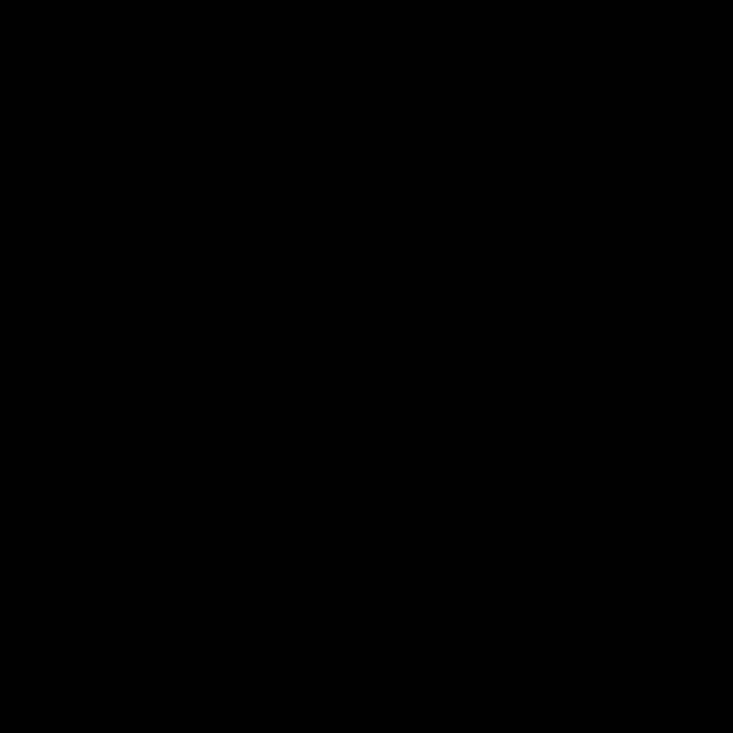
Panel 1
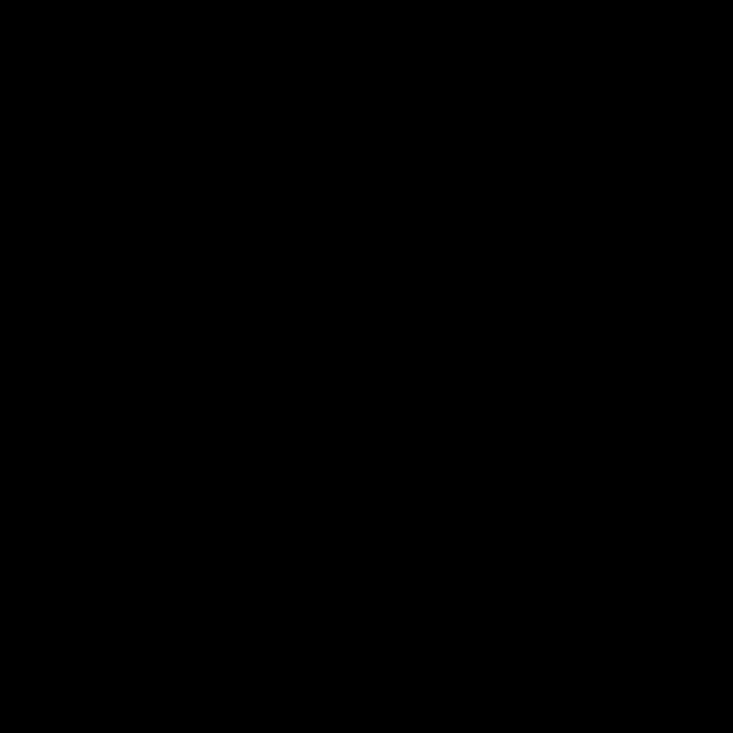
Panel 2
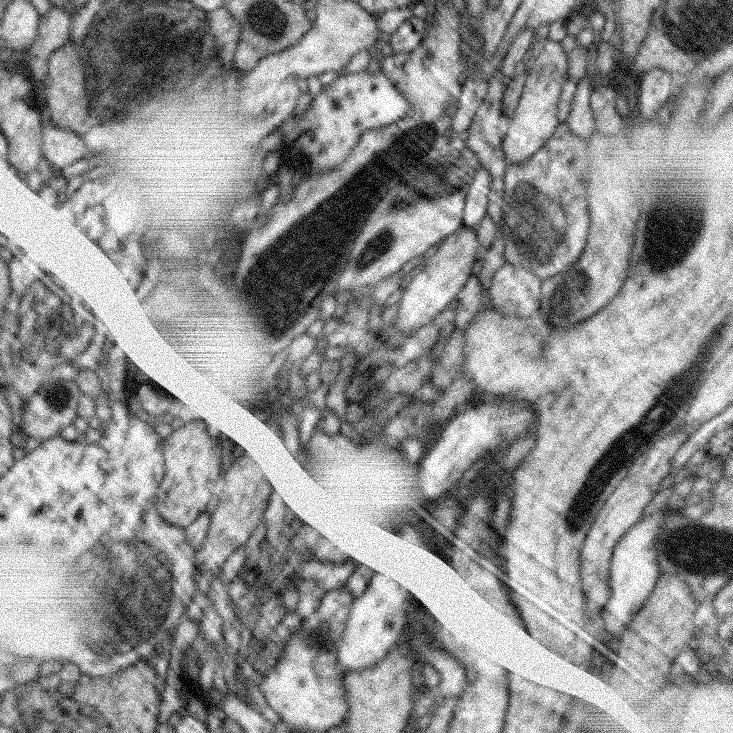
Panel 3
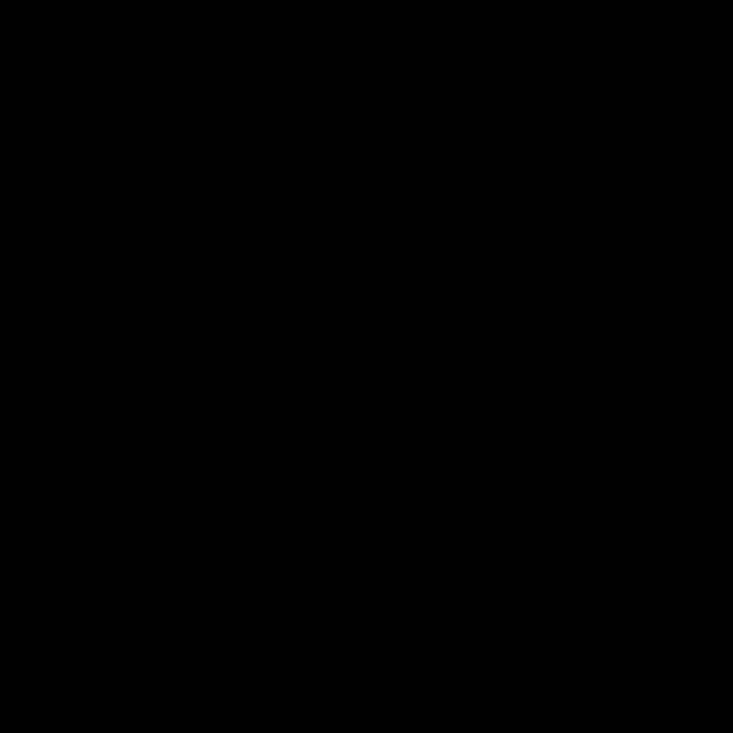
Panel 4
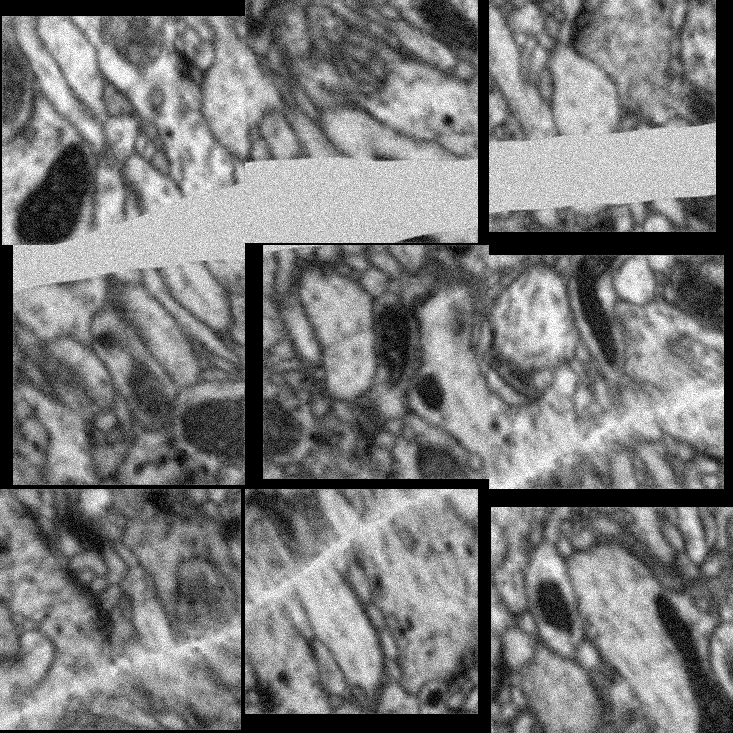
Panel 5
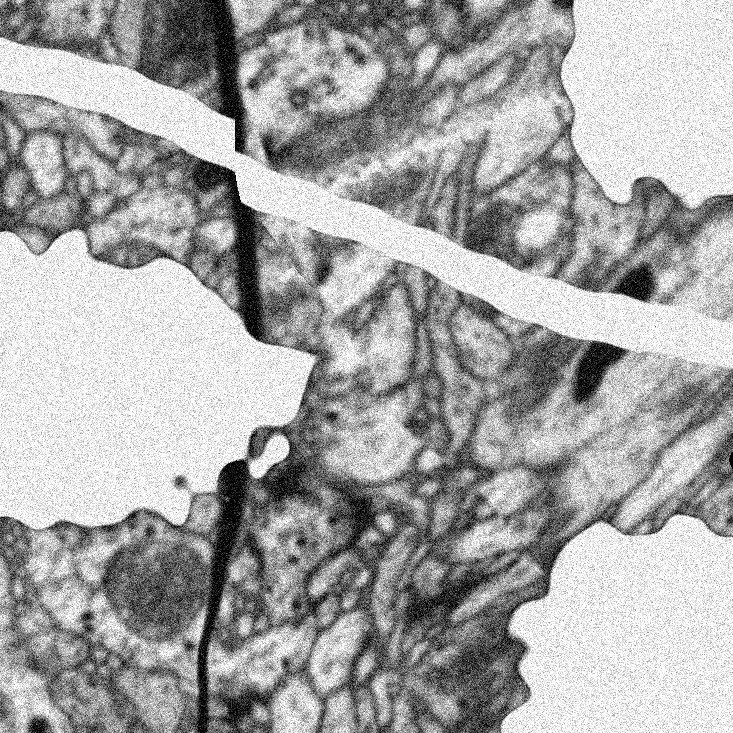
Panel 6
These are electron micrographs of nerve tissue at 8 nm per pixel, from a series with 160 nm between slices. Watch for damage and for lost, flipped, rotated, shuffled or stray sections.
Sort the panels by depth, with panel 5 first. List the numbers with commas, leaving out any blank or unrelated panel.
5, 6, 3

